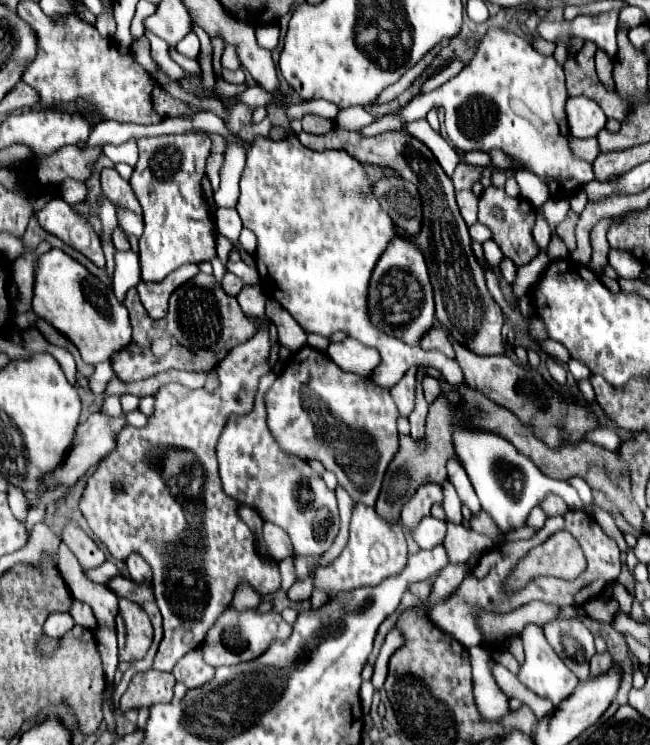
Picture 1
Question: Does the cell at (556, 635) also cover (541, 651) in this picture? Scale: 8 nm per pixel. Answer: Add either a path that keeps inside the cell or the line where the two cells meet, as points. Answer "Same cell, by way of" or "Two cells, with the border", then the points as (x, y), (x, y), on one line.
Two cells, with the border (543, 627), (544, 636), (548, 644), (552, 646), (554, 652), (556, 652), (574, 675)

